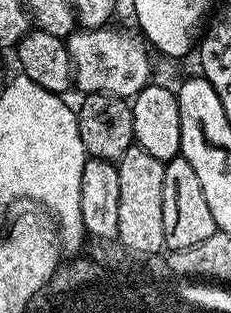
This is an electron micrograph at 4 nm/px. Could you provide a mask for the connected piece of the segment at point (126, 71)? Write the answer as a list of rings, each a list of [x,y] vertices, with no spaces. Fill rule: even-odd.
[[[114,27],[82,28],[65,37],[66,49],[74,59],[73,87],[79,88],[82,94],[108,94],[118,96],[121,100],[130,100],[151,83],[151,53],[141,35],[133,36],[122,28]]]

